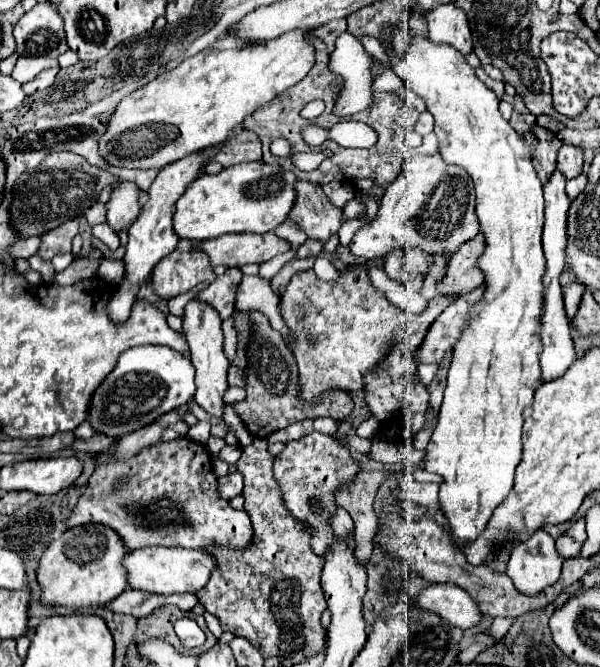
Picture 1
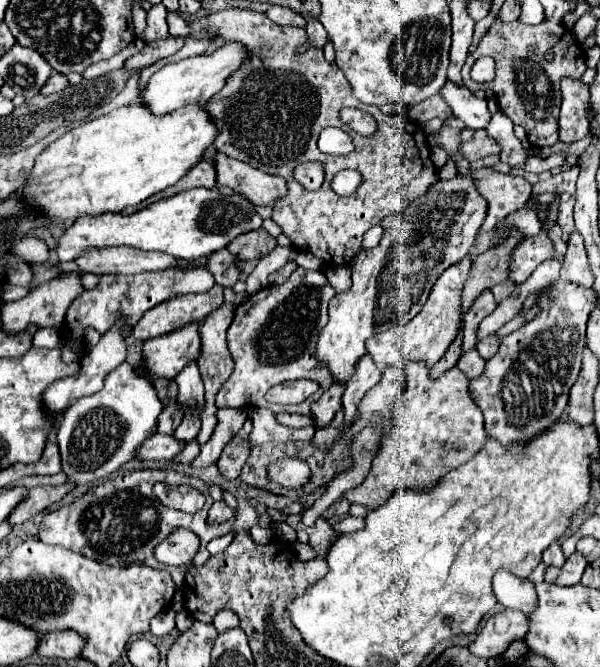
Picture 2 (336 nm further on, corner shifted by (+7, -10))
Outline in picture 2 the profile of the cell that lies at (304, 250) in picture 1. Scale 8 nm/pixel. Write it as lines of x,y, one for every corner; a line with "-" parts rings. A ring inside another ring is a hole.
264,228
238,236
238,238
234,238
232,244
228,244
228,250
238,260
262,258
264,254
270,254
274,248
276,248
276,238
272,238

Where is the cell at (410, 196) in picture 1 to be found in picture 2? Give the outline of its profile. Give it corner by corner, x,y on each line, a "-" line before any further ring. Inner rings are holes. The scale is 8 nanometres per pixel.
456,176
452,180
436,180
426,194
420,200
414,200
412,204
406,206
404,212
398,212
394,216
388,216
382,220
384,234
380,238
380,244
370,250
362,250
354,260
350,262
350,272
352,272
352,286
346,292
336,294
330,300
328,308
328,324
322,328
318,344
316,344
316,358
326,364
338,382
346,382
358,360
366,354
366,340
384,332
386,328
394,324
406,324
410,318
414,318
420,308
424,306
434,282
438,276
468,256
470,248
474,246
476,234
484,222
486,216
486,200
478,194
472,178
466,176

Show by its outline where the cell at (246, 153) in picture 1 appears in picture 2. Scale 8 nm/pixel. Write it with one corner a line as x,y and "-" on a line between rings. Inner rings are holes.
202,158
202,162
196,164
180,182
176,182
174,186
170,186
170,188
162,190
162,192
150,196
147,200
144,200
140,206
135,206
135,212
140,208
144,208
144,206
162,200
162,198
170,198
170,196
174,196
174,194
178,194
178,192
182,192
182,190
200,188
200,186
204,186
204,188
214,188
214,186
216,186
214,160
210,160
210,158

